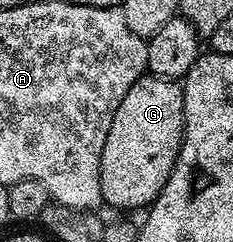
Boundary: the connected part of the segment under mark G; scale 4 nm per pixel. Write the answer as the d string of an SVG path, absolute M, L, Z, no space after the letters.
M145 76L138 79L128 89L126 96L114 112L110 132L106 132L106 144L102 144L100 161L100 187L105 203L109 207L117 206L120 210L147 208L155 202L166 180L170 180L172 170L180 155L180 146L184 142L184 91L179 81L171 78Z

